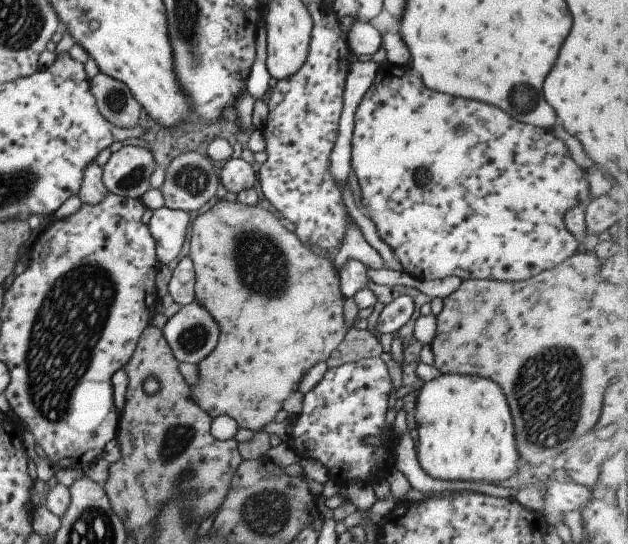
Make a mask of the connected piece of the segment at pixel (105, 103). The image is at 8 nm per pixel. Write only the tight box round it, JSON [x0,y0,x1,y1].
[89,72,144,127]

